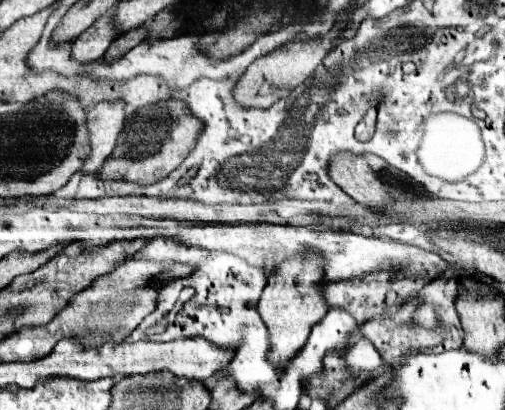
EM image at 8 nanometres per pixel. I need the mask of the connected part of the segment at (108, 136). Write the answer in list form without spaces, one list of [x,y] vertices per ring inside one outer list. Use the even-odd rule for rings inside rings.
[[[99,102],[87,112],[87,128],[91,136],[91,154],[83,164],[83,172],[97,172],[115,148],[117,136],[125,122],[125,102]]]

